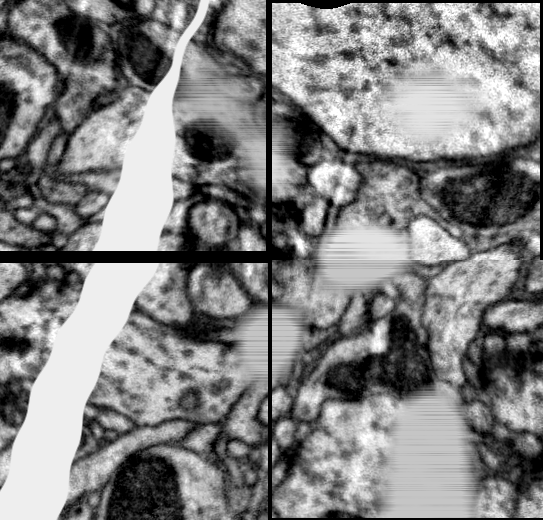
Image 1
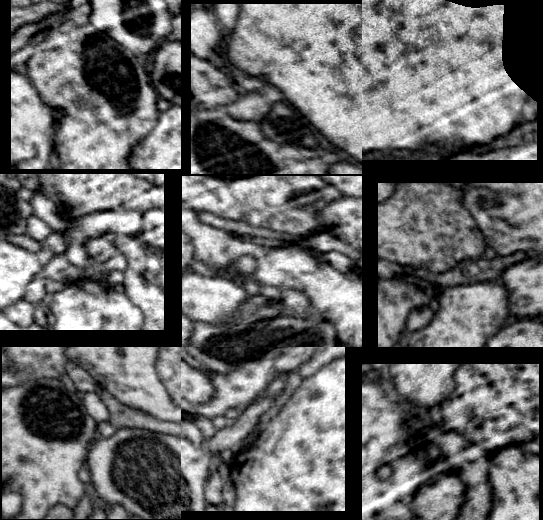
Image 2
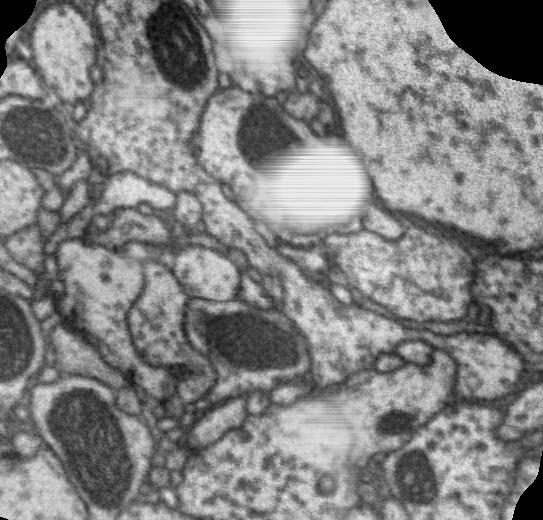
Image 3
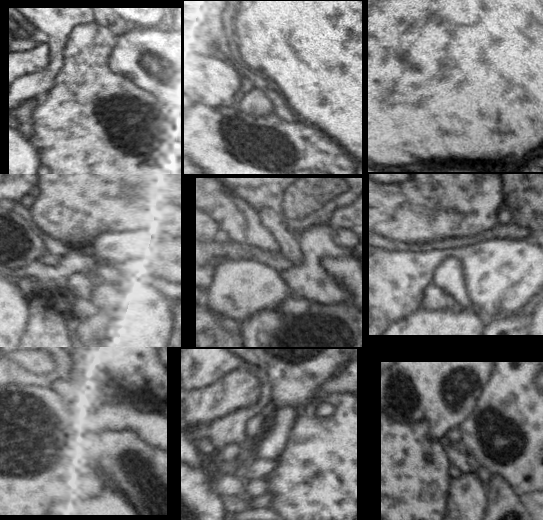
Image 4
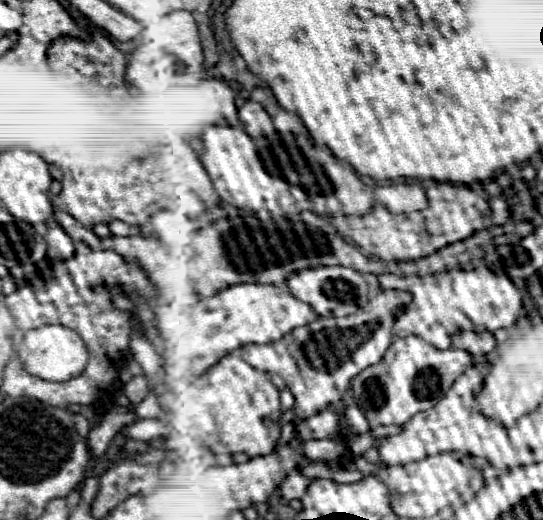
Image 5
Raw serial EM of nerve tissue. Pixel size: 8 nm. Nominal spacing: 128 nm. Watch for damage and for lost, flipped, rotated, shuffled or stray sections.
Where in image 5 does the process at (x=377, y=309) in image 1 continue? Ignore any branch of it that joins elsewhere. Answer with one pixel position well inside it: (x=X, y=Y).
(x=477, y=343)

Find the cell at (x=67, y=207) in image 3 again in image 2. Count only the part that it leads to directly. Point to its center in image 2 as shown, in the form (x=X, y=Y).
(x=55, y=241)

